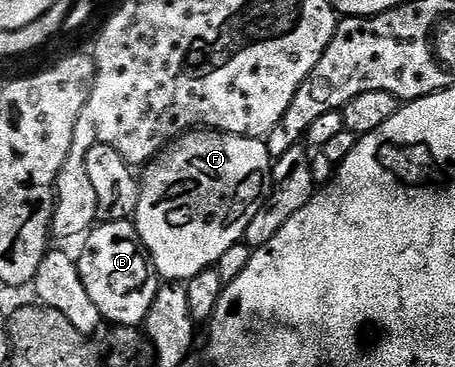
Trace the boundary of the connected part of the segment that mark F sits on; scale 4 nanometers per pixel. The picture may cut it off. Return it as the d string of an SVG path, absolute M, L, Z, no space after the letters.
M192 131L175 138L162 153L158 154L142 170L139 202L137 203L137 211L133 220L143 240L143 246L147 248L147 253L151 256L151 262L155 264L155 272L159 274L164 282L186 283L190 281L193 275L218 266L221 255L225 255L225 251L229 251L229 247L240 244L246 238L249 223L253 223L253 215L257 215L257 211L261 211L263 202L268 196L269 186L271 185L272 164L273 159L267 150L266 140L258 137L238 137L232 133L221 133L218 131Z

